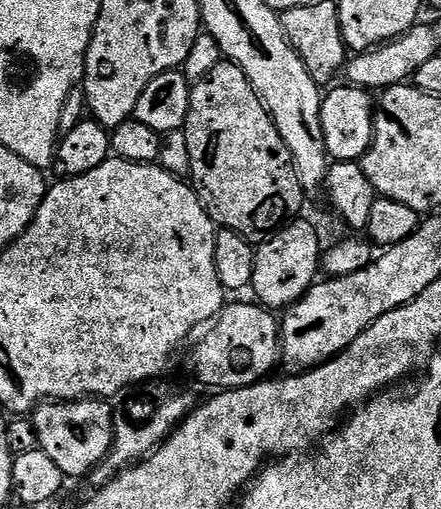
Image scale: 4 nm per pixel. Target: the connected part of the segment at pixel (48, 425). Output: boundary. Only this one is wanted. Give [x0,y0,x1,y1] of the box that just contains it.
[32,397,115,479]

